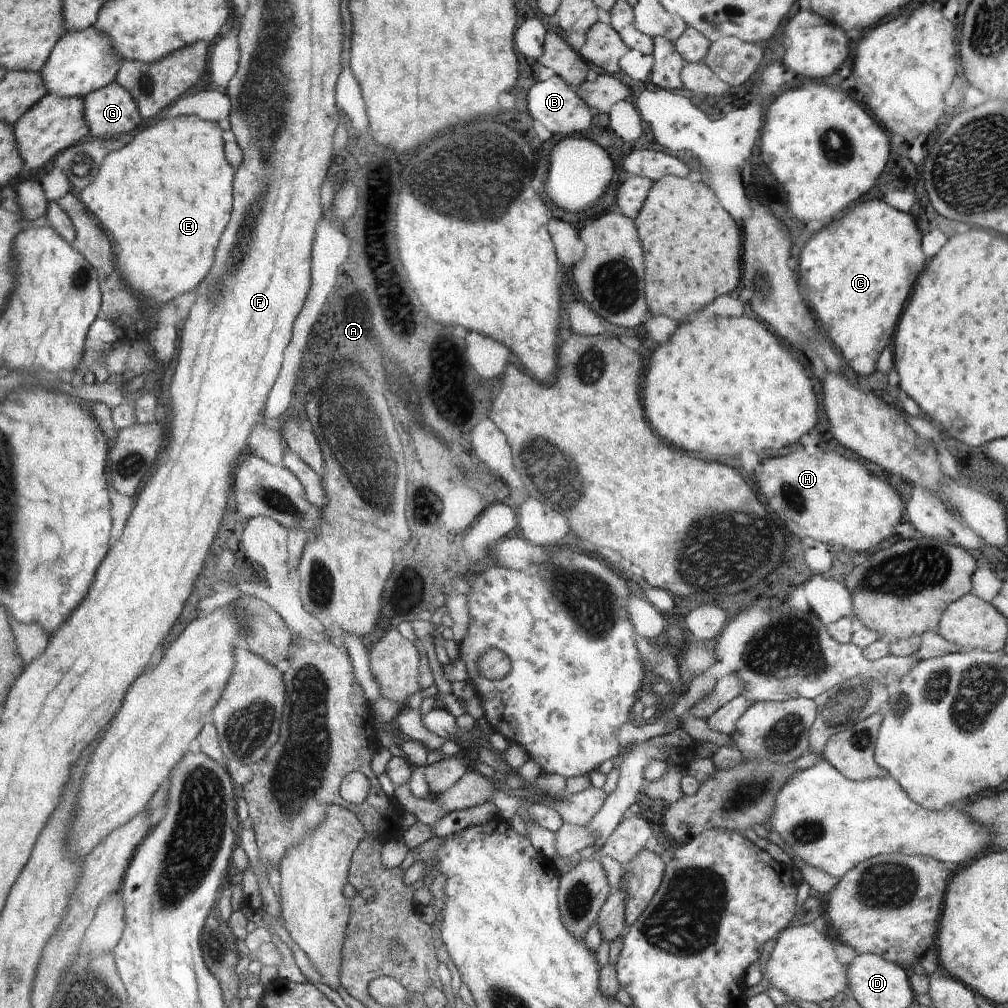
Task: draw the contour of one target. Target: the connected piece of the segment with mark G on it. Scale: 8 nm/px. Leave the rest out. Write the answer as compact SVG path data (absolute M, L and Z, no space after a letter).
M117 80L84 97L85 114L90 126L90 138L111 139L116 134L126 134L142 122L142 114L129 93Z

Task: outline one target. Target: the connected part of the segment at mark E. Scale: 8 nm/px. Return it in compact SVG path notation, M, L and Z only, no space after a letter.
M178 115L169 119L165 117L156 124L144 128L134 136L134 139L125 144L117 151L110 151L102 161L100 170L96 178L78 195L82 202L99 218L102 226L110 230L115 240L119 242L119 265L123 268L123 277L131 282L131 289L142 295L151 306L167 305L173 303L173 300L179 294L191 291L194 287L200 285L205 280L205 276L210 272L214 264L214 252L218 241L229 223L231 210L233 209L233 176L235 171L226 156L224 156L224 142L222 142L222 126L216 120L206 121L194 115Z

